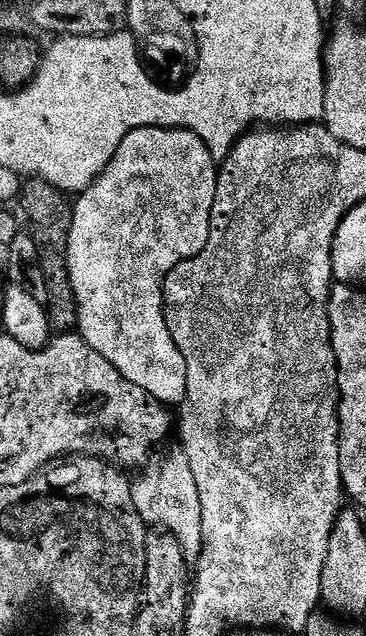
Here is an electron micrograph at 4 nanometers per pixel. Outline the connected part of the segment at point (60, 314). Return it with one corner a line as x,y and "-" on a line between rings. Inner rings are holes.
38,176
28,177
26,181
22,183
22,190
17,197
17,202
18,204
20,203
21,205
23,205
24,215
22,214
22,217
25,219
25,222
25,217
27,217
27,222
29,225
31,225
31,227
29,227
29,233
31,235
31,238
33,240
37,240
37,245
44,251
45,259
43,261
43,265
47,273
46,281
48,285
48,291
50,291
50,300
52,300
52,311
49,314
51,329
54,333
72,333
76,329
76,327
78,327
79,324
79,305
77,304
77,296
73,292
73,280
69,276
67,264
67,253
69,252
69,232
71,231
71,225
73,224
73,216
71,215
73,209
72,203
69,201
68,195
64,194
63,191
59,190
56,186
54,186
53,184
49,184
45,179

